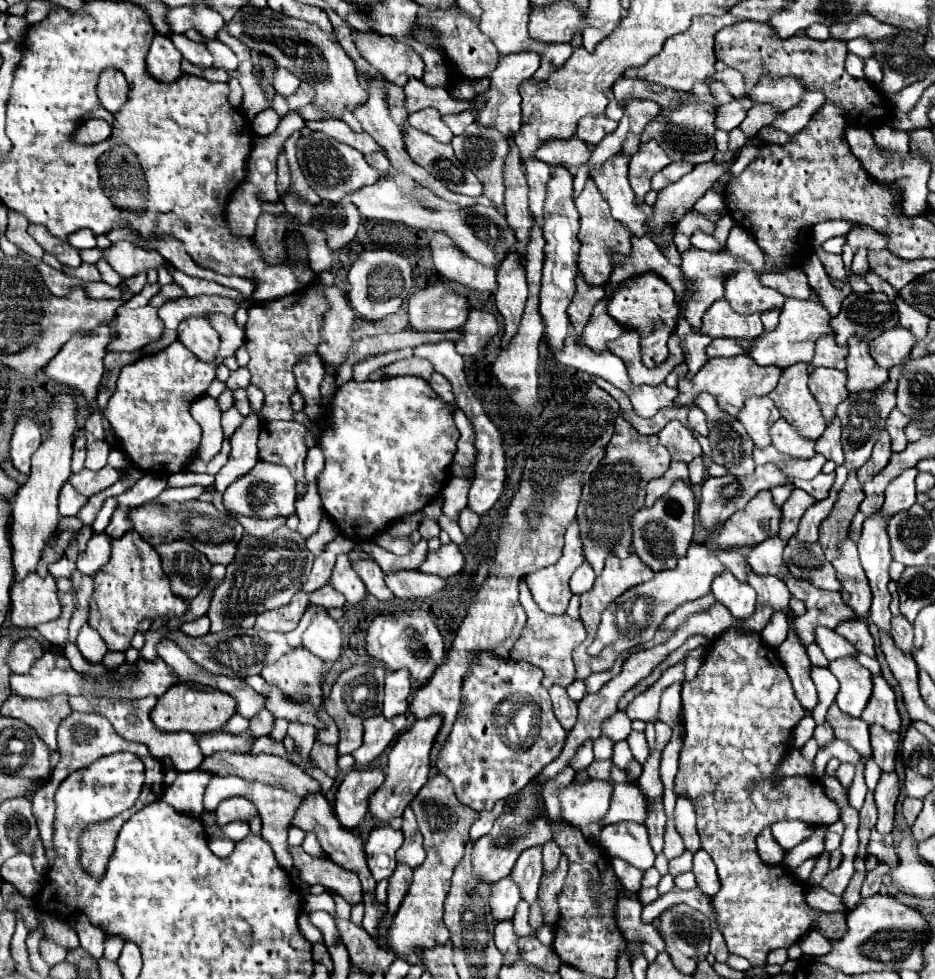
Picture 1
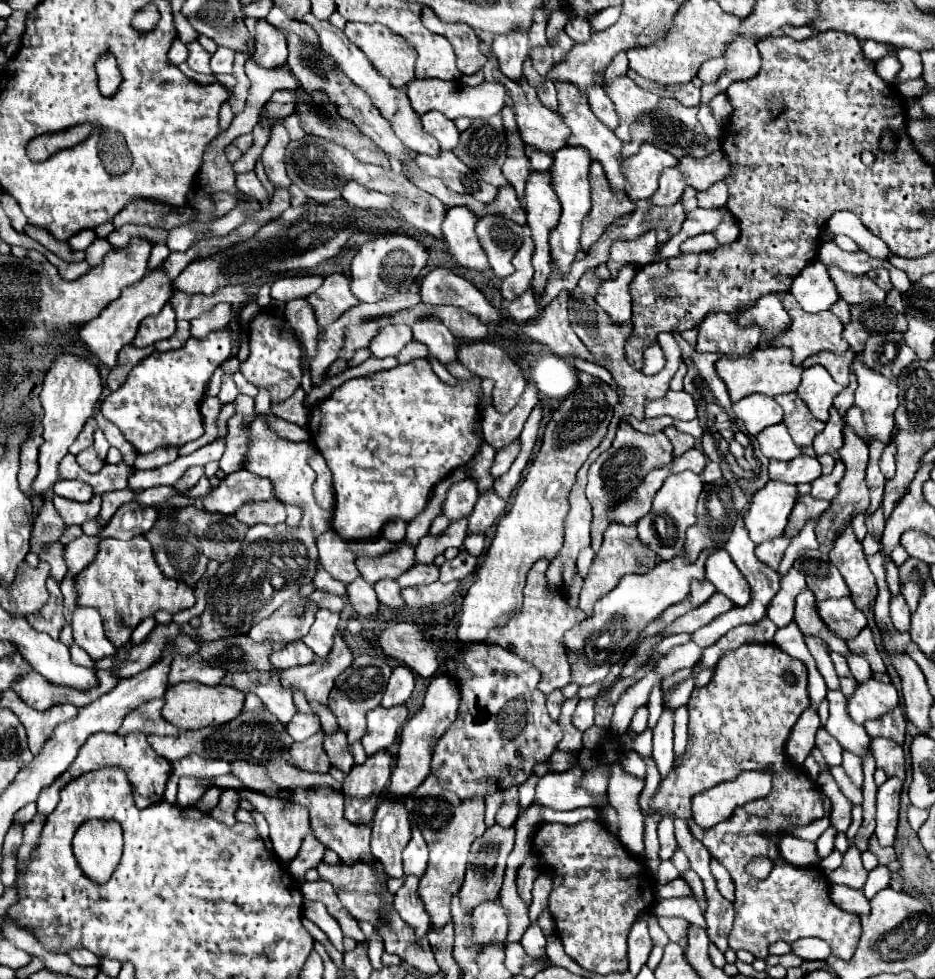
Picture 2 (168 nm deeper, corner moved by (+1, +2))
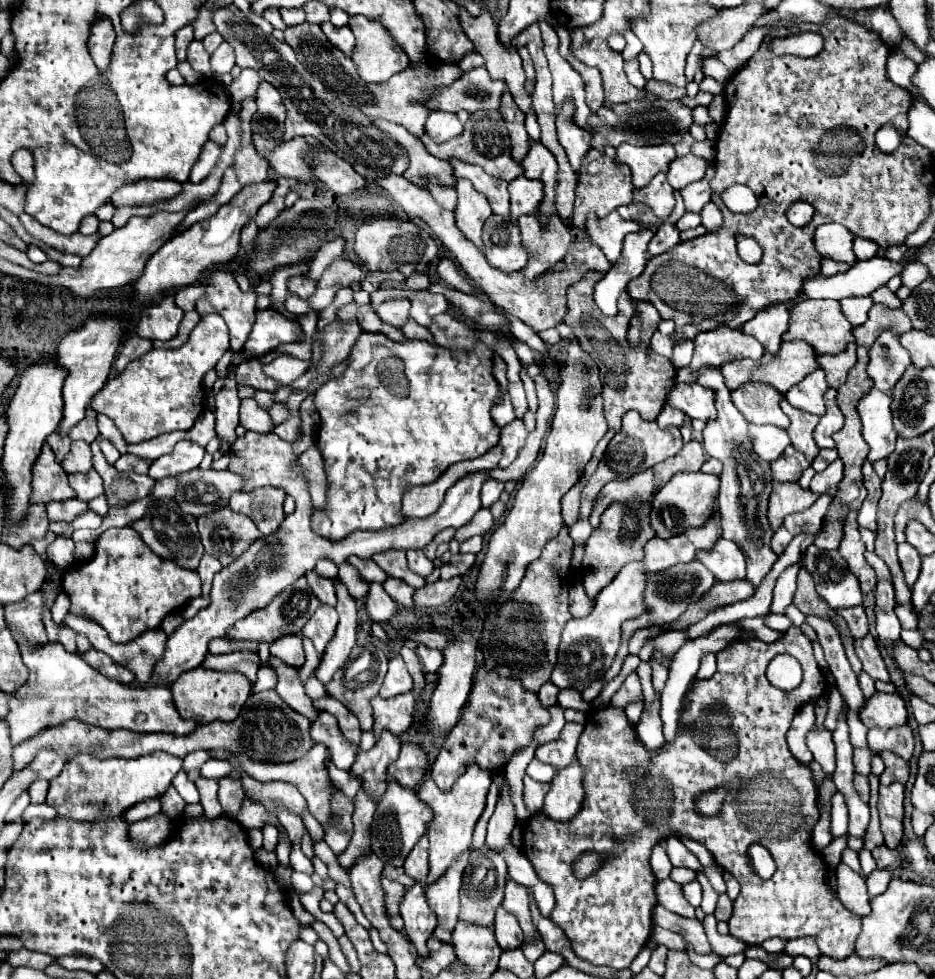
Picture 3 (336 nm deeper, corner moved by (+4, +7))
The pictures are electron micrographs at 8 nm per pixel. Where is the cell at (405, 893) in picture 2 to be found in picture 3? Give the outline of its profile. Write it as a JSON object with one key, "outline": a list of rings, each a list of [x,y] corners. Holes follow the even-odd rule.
{"outline":[[[415,882],[411,888],[405,890],[401,900],[401,918],[405,922],[405,934],[415,944],[419,954],[427,952],[427,938],[431,936],[433,928],[437,926],[437,916],[427,906],[423,886]]]}

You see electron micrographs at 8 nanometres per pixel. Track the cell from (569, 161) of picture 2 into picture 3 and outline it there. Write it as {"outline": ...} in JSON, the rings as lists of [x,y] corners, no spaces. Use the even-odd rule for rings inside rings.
{"outline":[[[561,108],[557,112],[557,138],[559,138],[559,144],[565,148],[573,170],[581,174],[581,162],[591,148],[591,136],[589,132],[581,132],[581,128],[575,128],[575,124],[569,124],[569,120],[561,116],[561,112],[569,116],[569,108]]]}

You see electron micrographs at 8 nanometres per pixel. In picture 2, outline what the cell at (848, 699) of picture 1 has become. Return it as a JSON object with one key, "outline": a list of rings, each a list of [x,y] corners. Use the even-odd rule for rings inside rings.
{"outline":[[[870,679],[862,685],[856,687],[854,695],[848,699],[848,711],[850,717],[858,723],[864,725],[864,721],[882,717],[884,713],[896,709],[900,705],[898,693],[894,685],[884,685],[876,679]]]}

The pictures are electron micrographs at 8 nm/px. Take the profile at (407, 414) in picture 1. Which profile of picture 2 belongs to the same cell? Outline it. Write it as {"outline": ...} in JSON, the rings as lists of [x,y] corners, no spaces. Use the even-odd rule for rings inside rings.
{"outline":[[[414,359],[388,371],[348,379],[336,387],[330,397],[310,409],[308,431],[312,433],[312,443],[324,455],[334,475],[336,507],[332,529],[336,529],[340,537],[346,541],[370,539],[380,535],[390,519],[412,521],[424,511],[434,485],[446,479],[454,469],[466,465],[480,451],[480,381],[482,379],[472,377],[470,381],[448,385],[438,379],[428,359]]]}

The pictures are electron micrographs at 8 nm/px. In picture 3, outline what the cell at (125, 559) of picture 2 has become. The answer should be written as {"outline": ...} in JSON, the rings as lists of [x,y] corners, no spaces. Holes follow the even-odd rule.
{"outline":[[[129,526],[105,530],[95,542],[93,558],[69,568],[63,574],[61,582],[63,582],[65,594],[71,600],[71,612],[89,616],[93,622],[103,626],[113,642],[129,642],[129,640],[135,640],[141,632],[145,632],[149,628],[159,628],[161,620],[167,614],[179,612],[189,600],[201,596],[201,580],[199,580],[197,572],[185,570],[175,562],[161,560],[161,556],[151,552],[149,546],[143,544],[141,536]]]}

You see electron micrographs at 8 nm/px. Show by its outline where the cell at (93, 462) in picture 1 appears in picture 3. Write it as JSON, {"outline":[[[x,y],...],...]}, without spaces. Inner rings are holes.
{"outline":[[[71,442],[71,452],[69,458],[63,460],[65,472],[89,472],[93,468],[91,464],[91,450],[87,442]]]}

